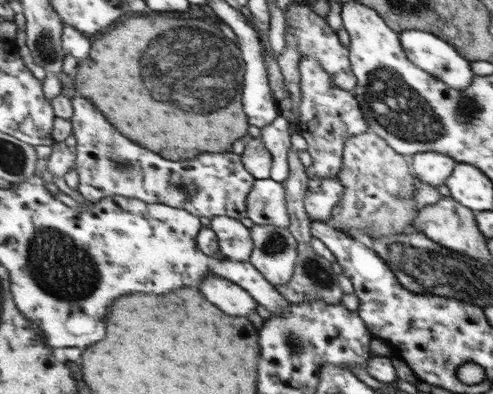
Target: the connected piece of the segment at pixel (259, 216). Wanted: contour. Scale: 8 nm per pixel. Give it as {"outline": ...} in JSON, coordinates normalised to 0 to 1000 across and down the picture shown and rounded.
{"outline":[[[550,447],[540,454],[519,454],[515,477],[503,495],[501,520],[503,553],[515,569],[550,569],[584,581],[590,576],[578,472]]]}

